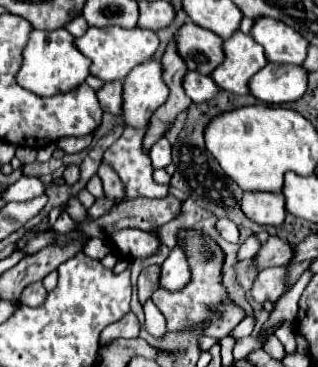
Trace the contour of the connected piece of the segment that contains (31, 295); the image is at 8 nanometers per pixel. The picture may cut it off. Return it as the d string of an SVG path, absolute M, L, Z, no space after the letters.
M37 281L37 283L29 285L29 287L23 291L23 295L21 295L19 301L21 301L23 305L29 305L29 307L39 307L39 305L45 303L45 299L47 299L47 289L43 287L41 281Z

